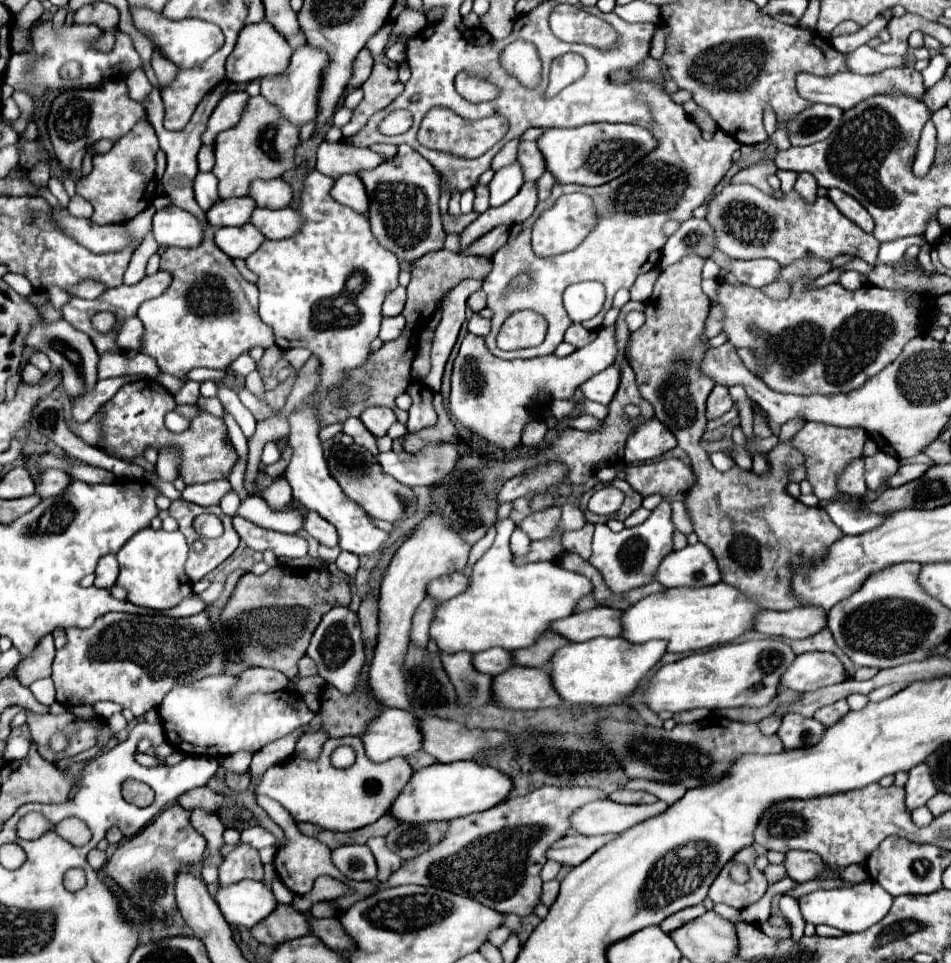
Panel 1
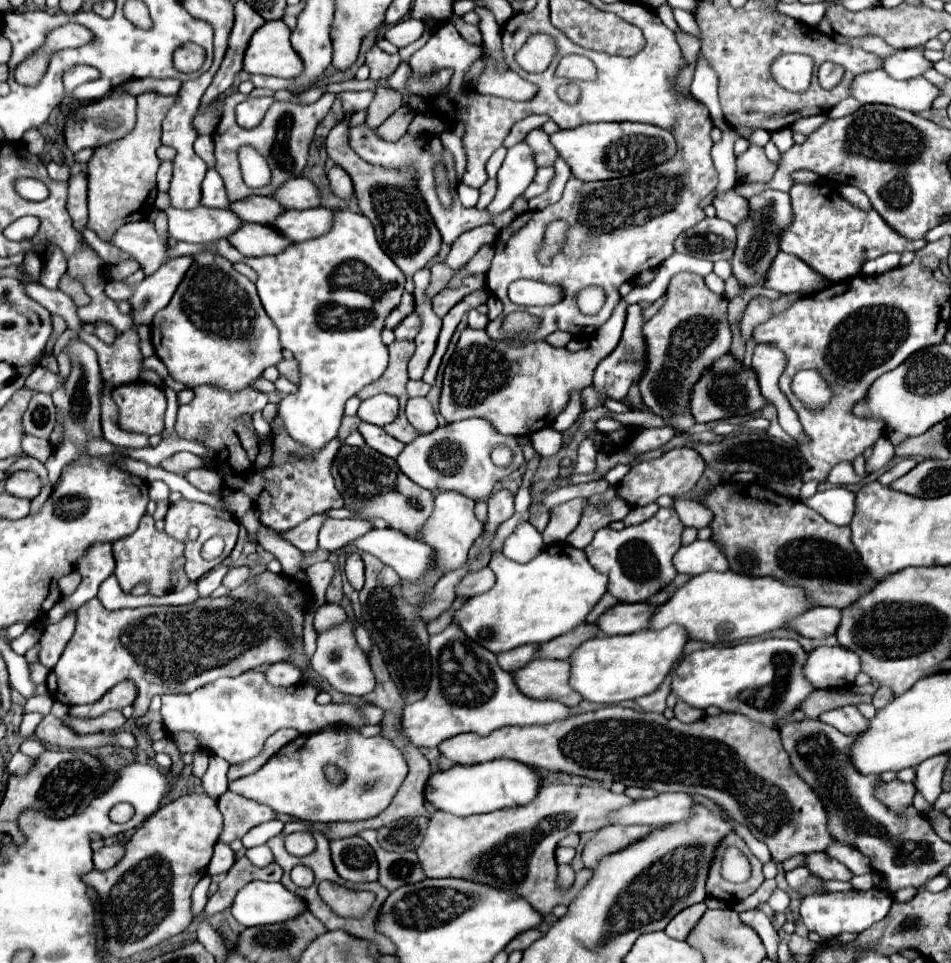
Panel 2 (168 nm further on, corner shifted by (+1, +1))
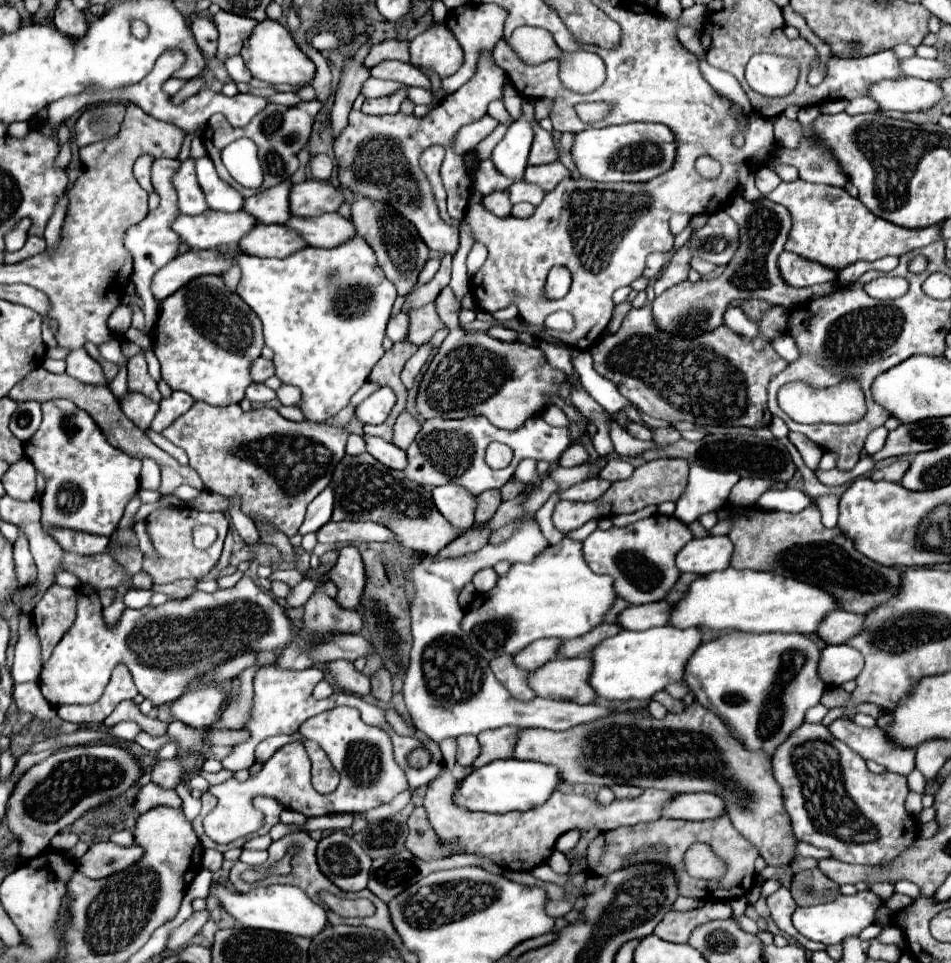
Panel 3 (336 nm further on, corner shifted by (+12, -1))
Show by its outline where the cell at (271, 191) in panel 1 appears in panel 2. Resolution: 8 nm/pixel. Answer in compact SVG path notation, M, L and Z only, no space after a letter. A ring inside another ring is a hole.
M293 178L285 182L277 192L275 198L285 206L285 208L295 208L295 210L307 210L307 208L317 208L321 202L321 192L319 188L309 180L309 178Z

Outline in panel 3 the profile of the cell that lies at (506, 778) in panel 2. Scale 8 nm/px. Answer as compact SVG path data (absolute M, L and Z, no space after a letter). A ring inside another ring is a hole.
M494 760L482 768L476 768L472 774L458 782L454 792L454 804L470 812L512 812L512 810L530 810L548 800L554 792L554 786L560 782L558 772L550 764L524 762L524 760Z

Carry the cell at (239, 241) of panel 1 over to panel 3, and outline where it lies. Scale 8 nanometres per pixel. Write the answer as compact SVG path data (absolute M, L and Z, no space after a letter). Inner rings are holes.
M258 224L254 226L254 230L250 230L250 234L246 234L246 238L242 238L238 246L244 254L250 254L250 256L286 258L308 244L302 242L302 238L286 226Z

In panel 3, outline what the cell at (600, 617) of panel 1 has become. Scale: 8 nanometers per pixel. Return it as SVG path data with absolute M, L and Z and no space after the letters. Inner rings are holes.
M652 602L640 606L628 606L620 612L618 624L624 630L646 630L654 626L666 626L672 606L666 602Z

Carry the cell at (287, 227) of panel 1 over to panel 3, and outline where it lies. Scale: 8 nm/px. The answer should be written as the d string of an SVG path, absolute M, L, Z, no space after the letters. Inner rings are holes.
M336 212L322 214L318 218L290 216L286 220L286 226L296 230L306 240L308 246L318 246L318 248L338 246L340 242L348 240L356 230L350 220L342 218Z

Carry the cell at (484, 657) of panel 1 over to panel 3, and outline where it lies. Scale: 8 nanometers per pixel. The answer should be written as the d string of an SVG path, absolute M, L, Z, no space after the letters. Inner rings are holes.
M544 638L544 640L536 640L530 646L526 646L524 650L520 650L518 654L514 654L514 664L522 666L522 670L536 670L542 664L546 664L548 660L556 658L556 650L560 646L560 638Z

